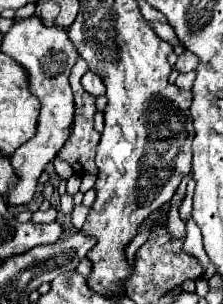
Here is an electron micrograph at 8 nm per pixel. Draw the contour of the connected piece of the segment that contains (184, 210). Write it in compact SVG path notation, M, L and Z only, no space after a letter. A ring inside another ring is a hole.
M193 178L188 181L186 197L182 201L182 204L179 208L179 214L181 219L186 223L187 220L191 217L191 211L193 209L193 196L196 182Z

